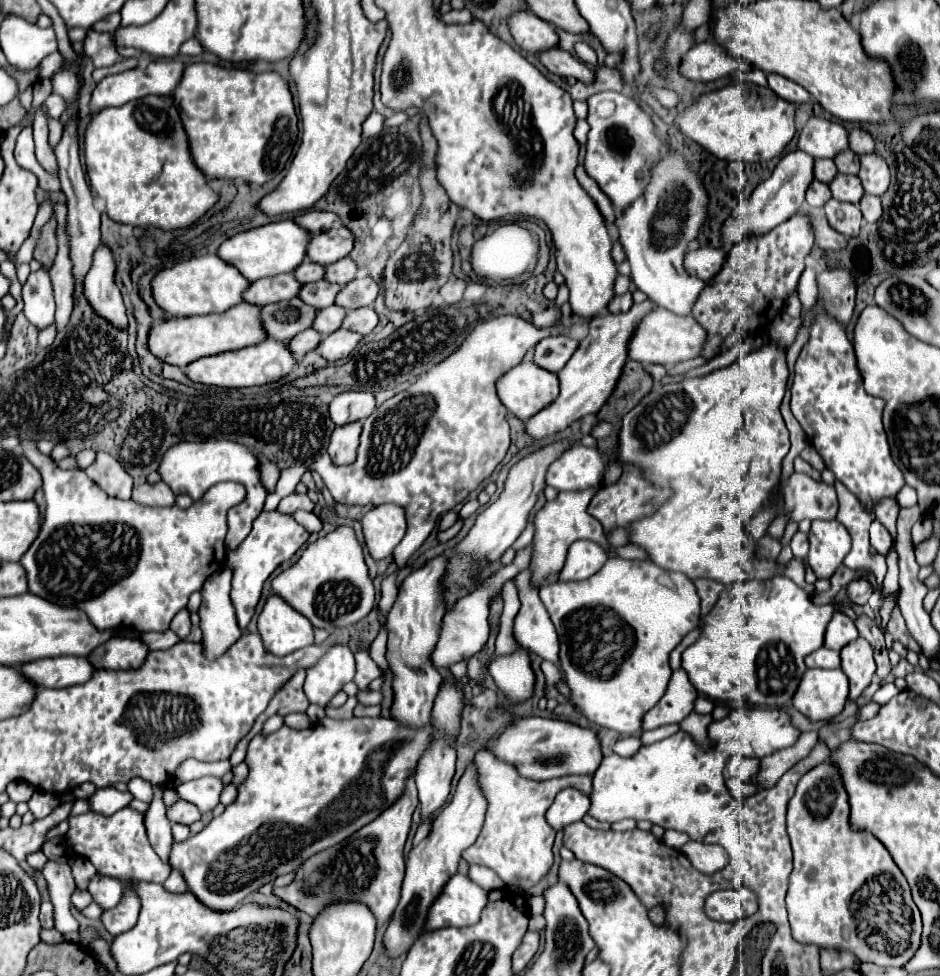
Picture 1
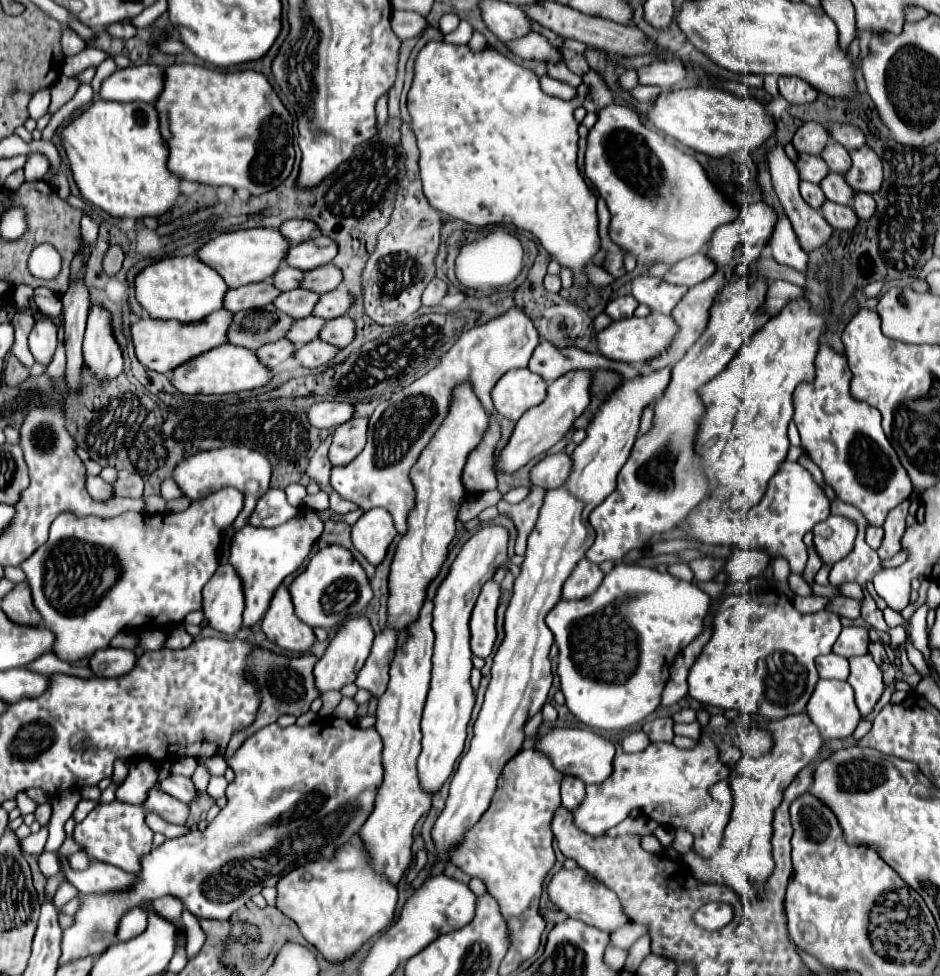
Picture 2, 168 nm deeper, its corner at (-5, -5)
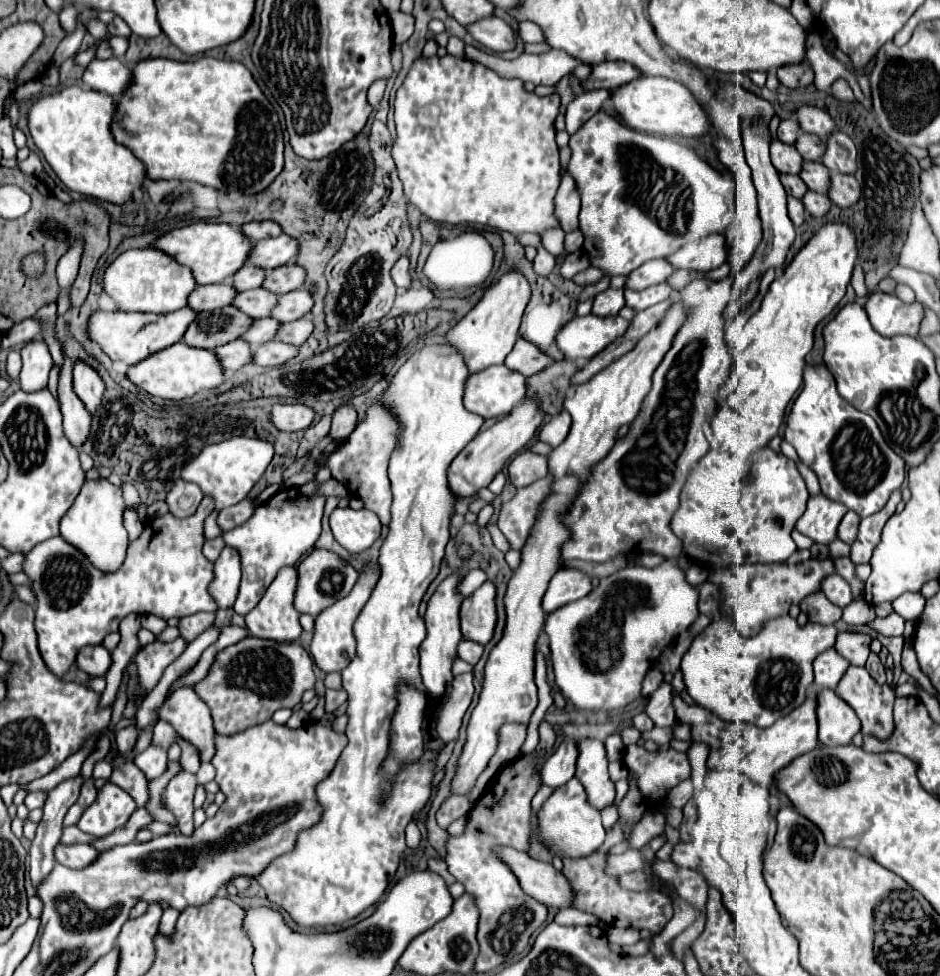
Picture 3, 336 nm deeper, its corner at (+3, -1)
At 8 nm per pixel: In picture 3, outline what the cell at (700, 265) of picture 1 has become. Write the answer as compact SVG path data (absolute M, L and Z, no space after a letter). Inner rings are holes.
M665 259L647 261L647 263L643 263L641 267L637 267L635 271L631 271L631 273L627 275L625 289L641 291L641 289L645 289L645 287L663 283L673 271L675 271L675 269L673 269Z

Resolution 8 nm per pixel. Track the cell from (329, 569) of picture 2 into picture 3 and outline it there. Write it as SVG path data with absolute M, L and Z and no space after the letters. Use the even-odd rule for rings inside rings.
M313 549L313 553L309 553L299 563L297 571L299 571L299 587L295 595L295 609L299 613L309 613L313 617L317 617L329 605L333 605L333 601L345 597L359 577L359 573L355 573L349 561L339 559L337 553L331 553L325 549Z

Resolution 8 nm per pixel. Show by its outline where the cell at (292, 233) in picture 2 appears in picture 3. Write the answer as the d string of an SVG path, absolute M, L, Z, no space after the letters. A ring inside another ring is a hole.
M253 221L253 223L241 225L239 229L249 241L261 241L261 239L267 239L267 237L281 235L281 227L273 225L273 221Z

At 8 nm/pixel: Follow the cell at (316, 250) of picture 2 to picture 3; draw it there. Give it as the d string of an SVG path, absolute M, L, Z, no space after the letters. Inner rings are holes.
M279 235L273 239L257 241L249 251L247 263L269 271L289 263L295 257L295 253L297 253L297 243L291 237Z

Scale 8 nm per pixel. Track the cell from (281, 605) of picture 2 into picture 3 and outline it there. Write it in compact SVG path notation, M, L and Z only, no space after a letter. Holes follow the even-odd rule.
M283 567L277 573L277 577L273 579L273 583L267 587L267 591L265 591L263 599L257 603L257 607L245 615L245 625L253 637L273 639L273 641L285 643L285 641L295 641L301 635L303 629L299 625L299 613L293 607L295 589L297 589L297 569Z

